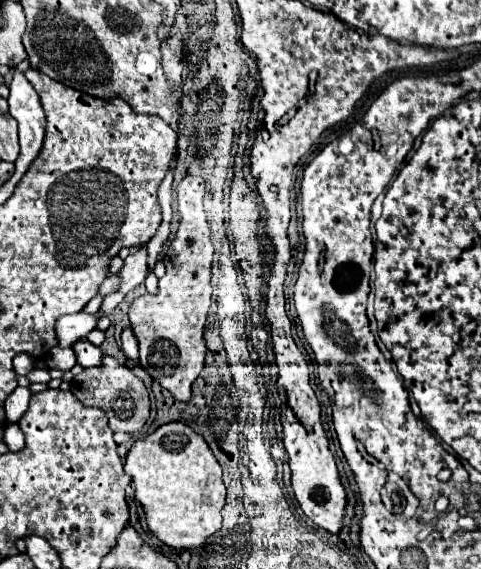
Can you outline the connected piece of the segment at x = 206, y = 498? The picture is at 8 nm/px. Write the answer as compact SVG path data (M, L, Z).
M179 421L165 423L157 427L145 439L135 441L125 457L125 473L133 477L135 499L143 505L147 525L163 545L177 551L195 549L195 547L201 547L209 535L221 529L221 519L223 519L221 507L225 503L225 485L221 481L221 465L213 457L205 439L197 435L185 423L179 423Z

